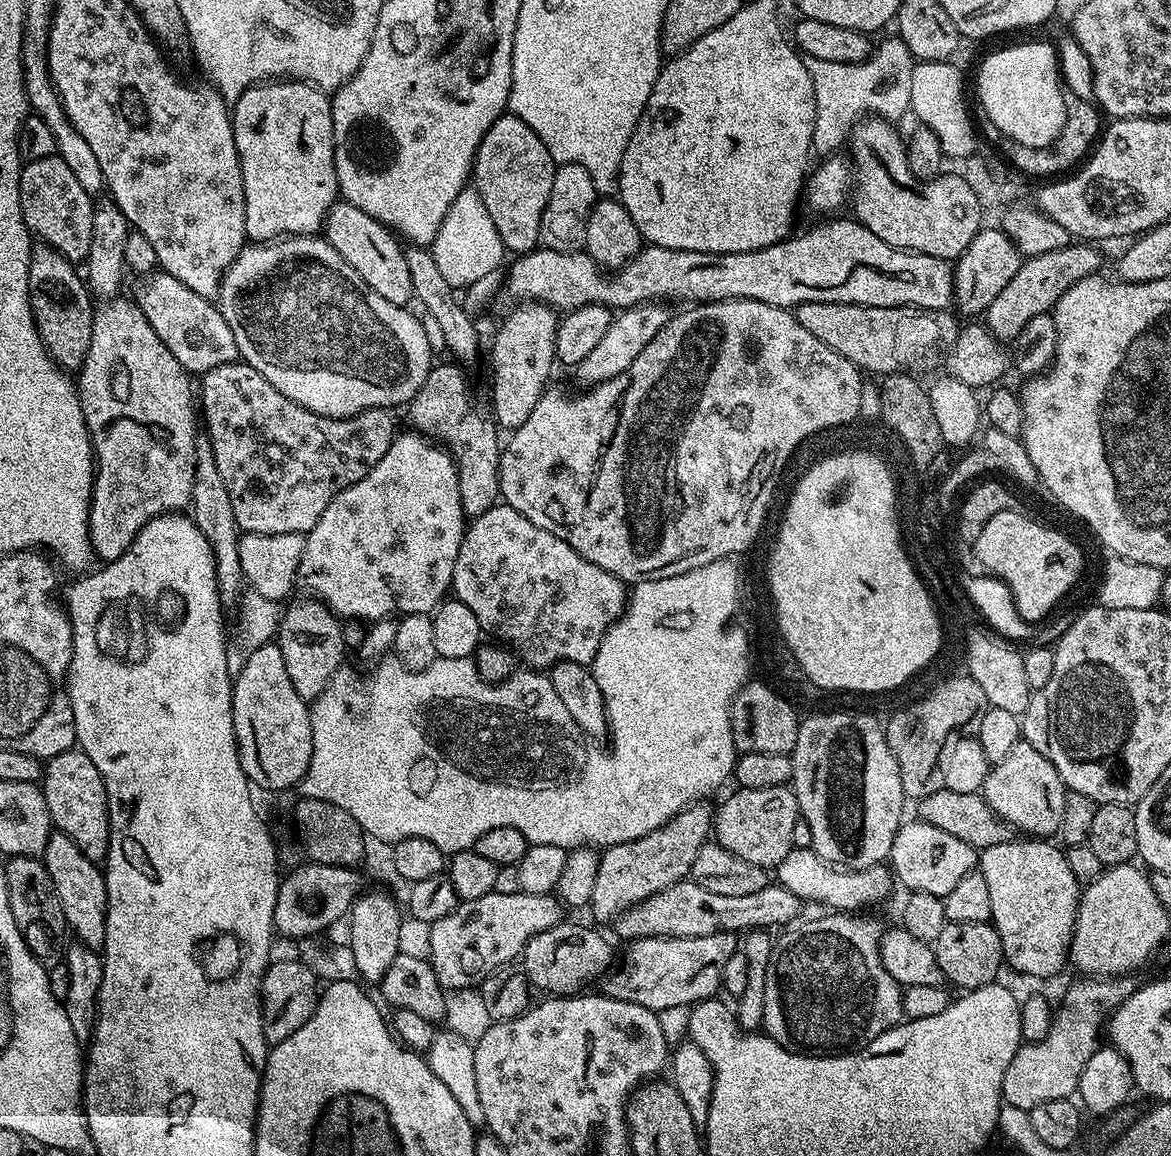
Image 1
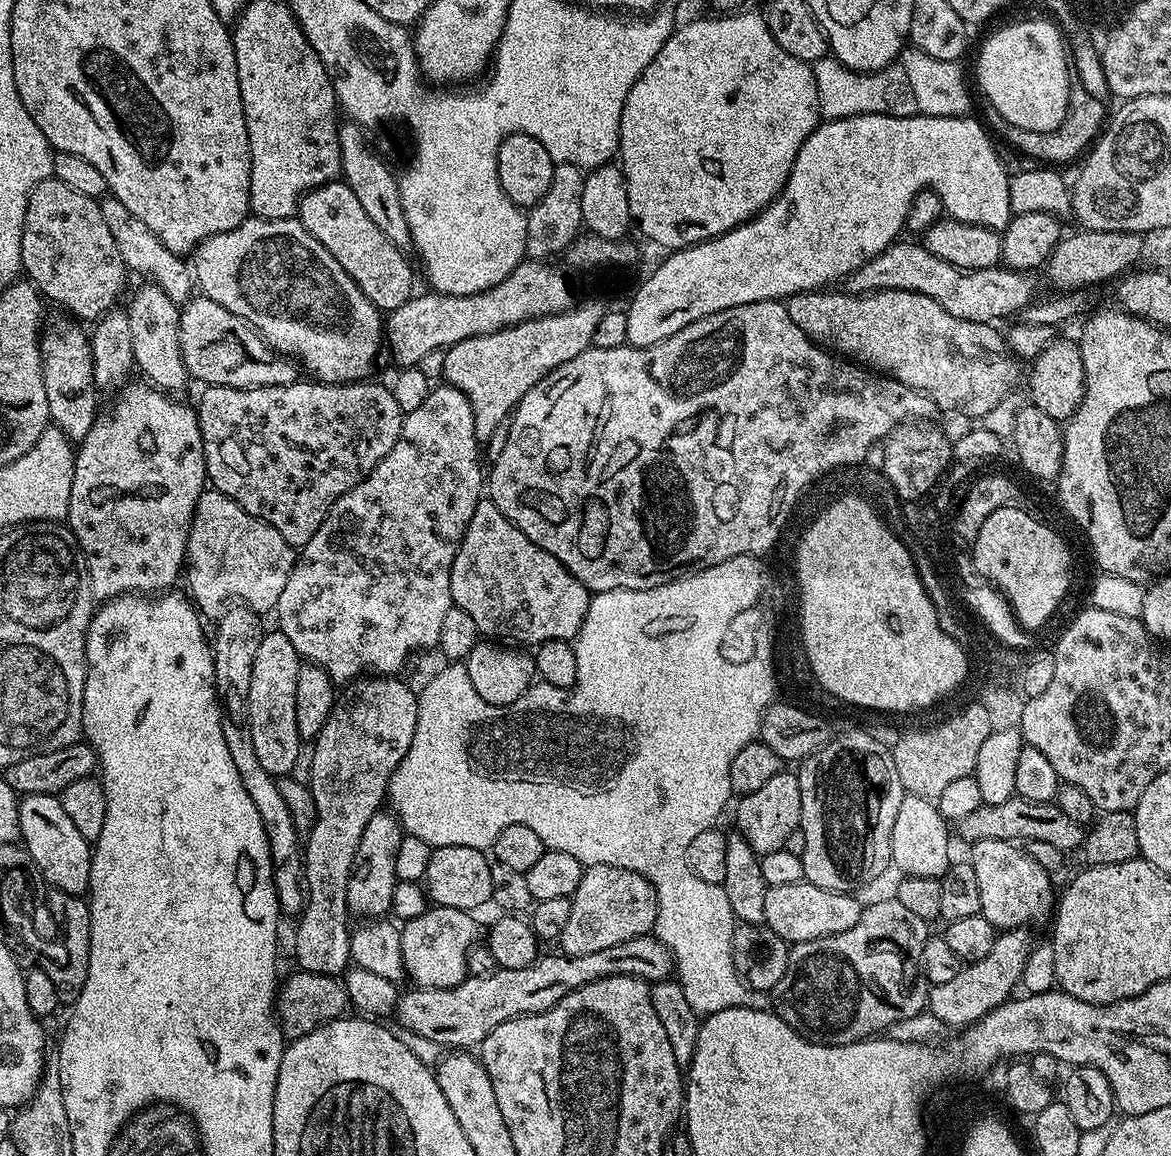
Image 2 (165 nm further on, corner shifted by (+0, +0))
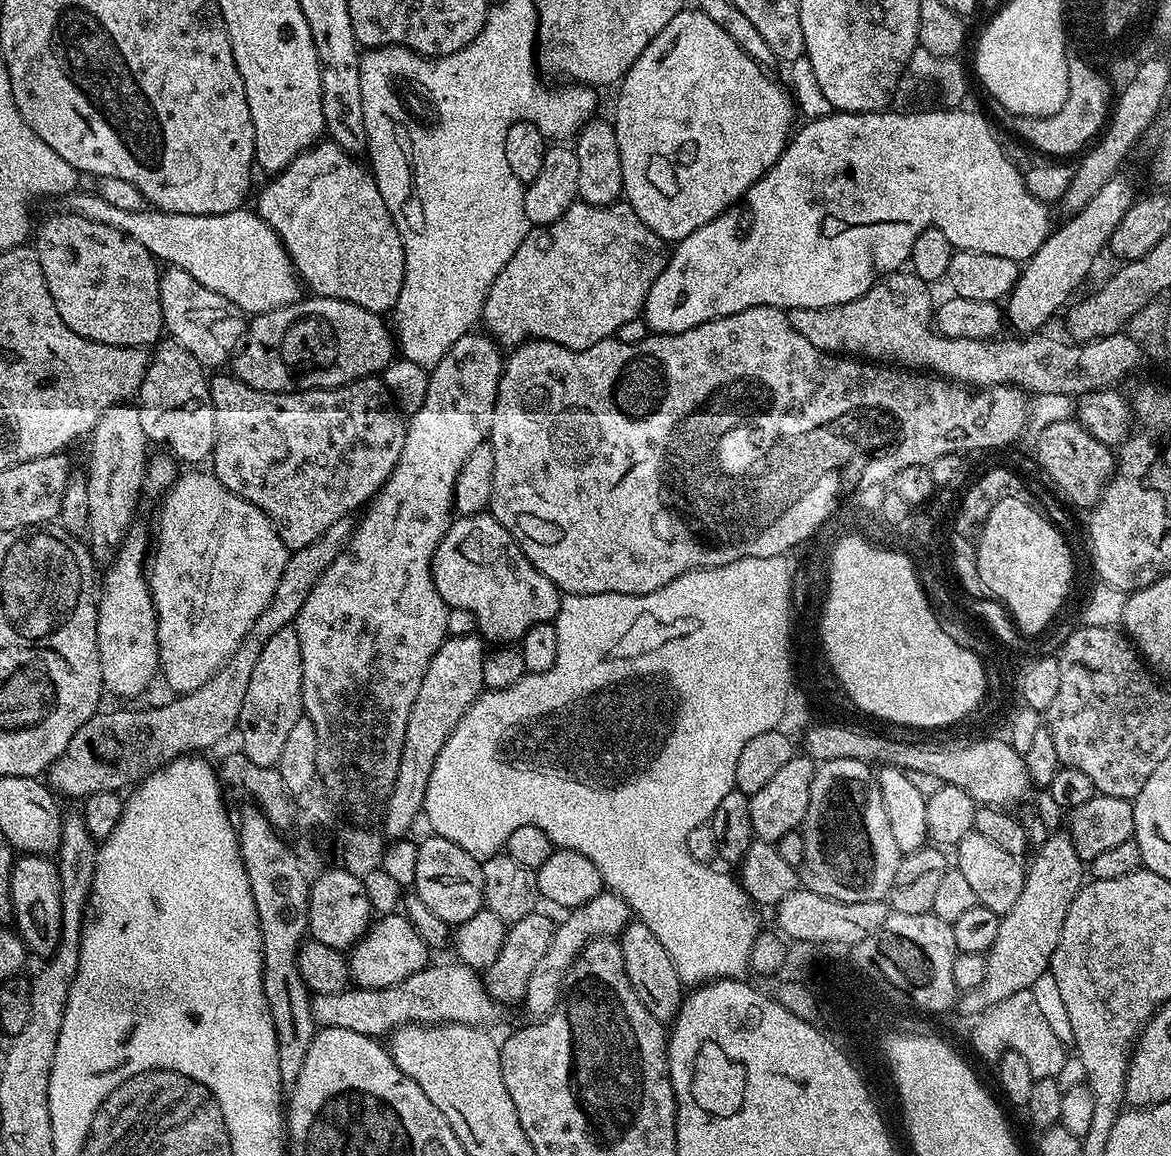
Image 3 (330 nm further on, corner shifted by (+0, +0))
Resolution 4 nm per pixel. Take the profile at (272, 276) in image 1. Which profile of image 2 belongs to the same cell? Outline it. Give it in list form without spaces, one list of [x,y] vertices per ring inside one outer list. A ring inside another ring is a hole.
[[[249,218],[242,221],[234,230],[226,230],[225,232],[214,234],[210,238],[206,238],[196,248],[194,259],[196,259],[196,268],[194,264],[194,280],[203,295],[209,296],[214,302],[218,302],[218,306],[230,310],[230,314],[234,314],[238,318],[245,320],[251,328],[259,332],[260,337],[275,352],[299,362],[302,368],[302,363],[304,363],[305,370],[312,375],[309,377],[315,378],[319,383],[351,384],[353,382],[363,381],[367,377],[364,375],[371,370],[372,363],[379,358],[380,348],[382,352],[382,333],[386,328],[380,309],[373,306],[370,298],[366,298],[366,294],[362,294],[362,290],[358,290],[358,286],[350,278],[350,274],[346,274],[346,270],[342,270],[342,266],[338,266],[338,258],[334,258],[334,254],[330,254],[330,250],[326,250],[326,246],[322,246],[322,242],[318,242],[318,238],[311,236],[302,227],[299,219],[261,220],[259,218]]]

